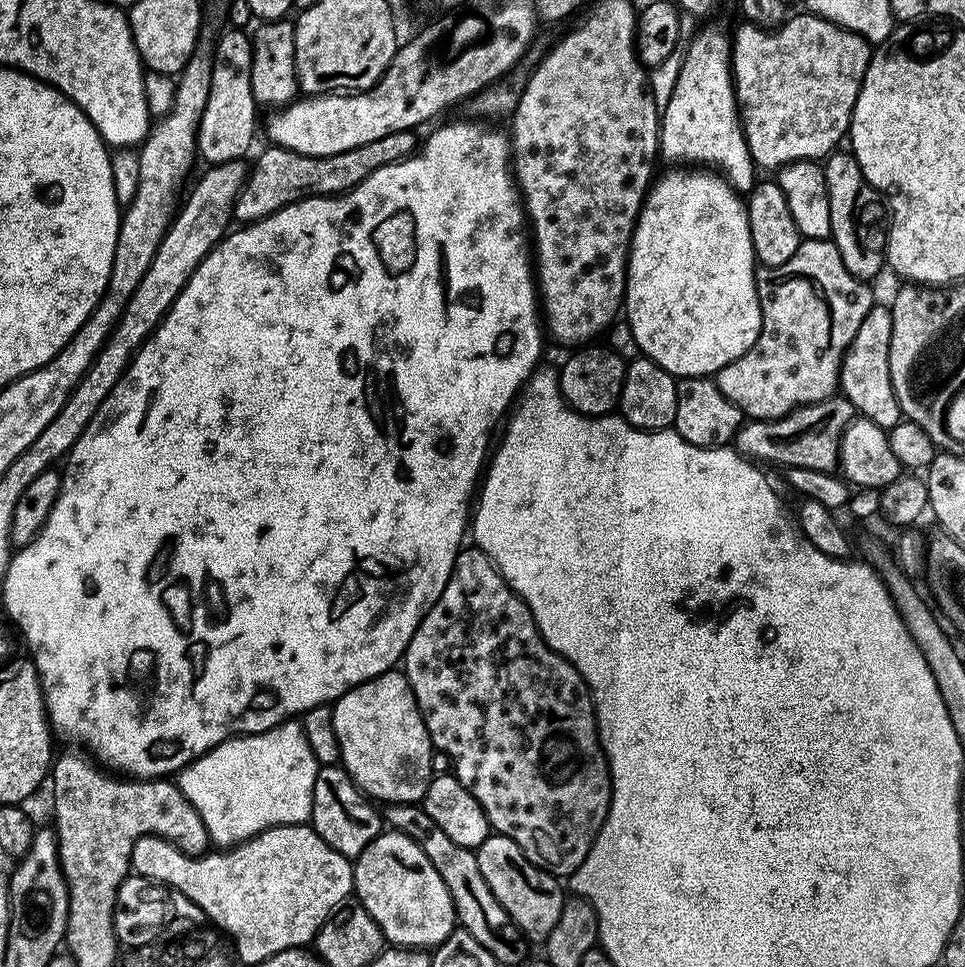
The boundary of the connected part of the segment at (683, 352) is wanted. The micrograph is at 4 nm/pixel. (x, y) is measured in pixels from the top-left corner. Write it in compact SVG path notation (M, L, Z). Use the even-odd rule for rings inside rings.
M677 167L677 172L668 172L664 177L657 179L649 187L644 203L640 206L640 217L636 220L636 228L632 231L632 242L628 250L628 270L624 286L623 315L628 315L628 328L632 331L632 340L641 348L643 355L662 366L671 376L687 378L689 376L711 377L721 372L730 362L734 362L754 342L762 326L760 313L760 299L756 293L756 270L758 261L756 251L750 238L750 222L748 210L741 193L724 179L723 175L712 170L689 170L687 167Z

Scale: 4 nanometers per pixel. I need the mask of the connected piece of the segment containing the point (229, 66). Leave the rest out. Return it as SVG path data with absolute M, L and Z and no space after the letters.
M228 30L216 44L212 56L212 81L206 110L196 128L196 150L209 165L243 160L256 136L258 105L252 89L252 42L244 30Z

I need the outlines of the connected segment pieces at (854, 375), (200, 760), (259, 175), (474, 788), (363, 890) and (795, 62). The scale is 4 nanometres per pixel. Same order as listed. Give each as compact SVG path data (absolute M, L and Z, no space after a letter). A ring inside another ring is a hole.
M874 306L862 318L862 326L858 326L858 334L850 342L848 351L844 353L844 361L840 364L839 391L856 407L863 419L874 422L882 429L890 429L900 423L902 413L900 403L894 394L894 386L890 378L890 334L892 333L891 307Z
M291 719L265 732L223 740L181 768L178 783L180 793L198 810L209 841L226 849L279 824L308 824L317 771L303 723Z
M412 130L386 134L386 138L378 138L378 142L366 142L366 146L358 146L333 156L307 156L285 148L268 146L257 158L256 165L251 165L248 181L236 199L235 219L244 224L252 224L308 196L338 196L348 192L354 185L362 183L376 168L413 155L418 148L416 135Z
M461 547L460 553L456 556L456 564L452 568L452 576L446 582L446 590L442 590L438 602L434 602L432 609L424 614L418 630L410 638L408 649L402 657L402 671L408 678L408 685L412 687L416 705L432 739L433 749L437 753L445 752L452 759L451 771L456 779L462 782L462 786L466 786L466 790L474 794L474 798L486 814L491 831L514 841L522 850L522 854L526 854L526 858L532 864L537 864L545 872L550 872L557 878L571 877L572 871L586 858L598 830L604 825L608 804L612 800L612 782L598 735L594 705L580 671L569 660L559 656L540 637L532 611L500 577L500 571L481 548Z
M395 830L381 831L379 836L367 844L360 855L355 857L352 869L352 882L355 899L368 911L370 918L380 928L385 941L389 945L417 950L434 950L446 938L457 931L458 921L454 902L450 898L450 890L446 890L446 882L434 870L430 858L422 854L422 850L406 834Z
M803 15L796 16L793 20L791 18L785 19L782 26L775 30L761 31L759 33L761 35L760 48L740 48L740 46L736 46L732 49L732 79L736 85L736 102L740 105L740 122L744 129L744 137L748 143L748 149L752 155L752 161L755 162L757 169L760 170L764 170L764 168L779 170L785 168L788 164L794 163L795 160L819 161L821 158L827 157L839 145L836 143L843 136L845 139L849 135L852 111L860 93L868 63L872 61L873 49L863 36L859 36L857 32L852 32L849 28L842 28L839 24L832 24L828 20L823 20L821 16Z

